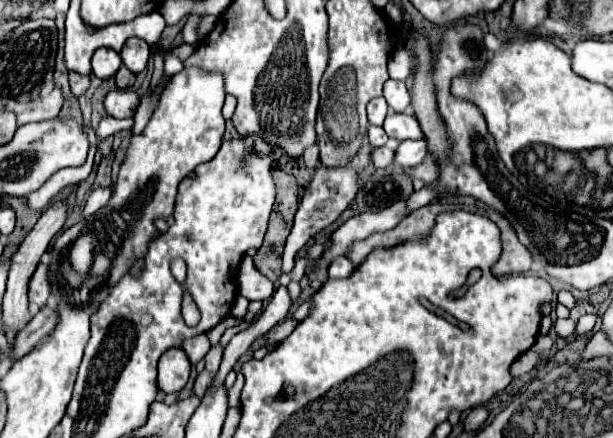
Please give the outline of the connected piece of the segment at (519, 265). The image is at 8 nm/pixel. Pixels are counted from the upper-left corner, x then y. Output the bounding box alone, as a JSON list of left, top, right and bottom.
[482,205,532,277]

